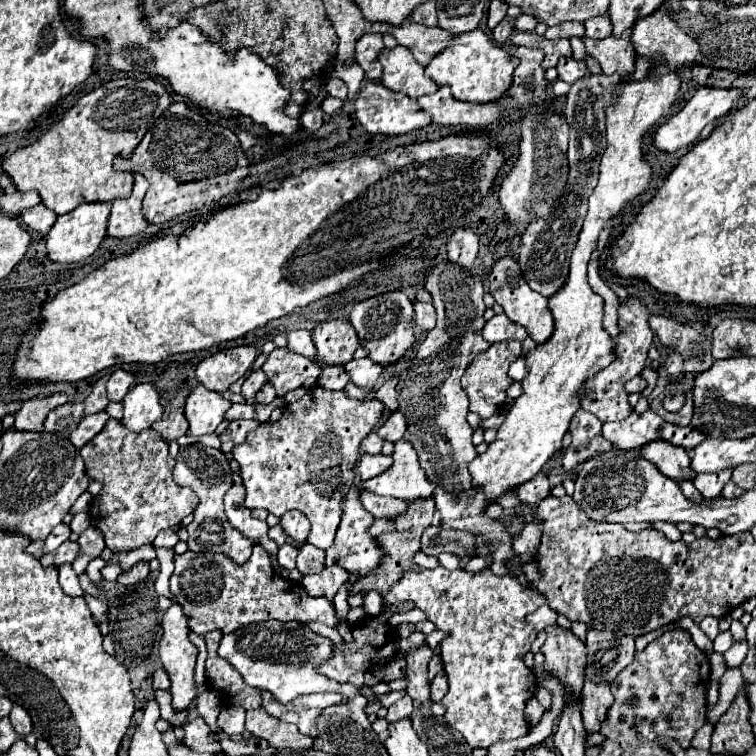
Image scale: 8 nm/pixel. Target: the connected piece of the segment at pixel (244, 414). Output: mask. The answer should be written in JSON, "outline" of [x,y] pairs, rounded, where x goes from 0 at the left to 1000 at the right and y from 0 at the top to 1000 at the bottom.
{"outline":[[[306,536],[303,544],[298,546],[298,554],[300,557],[311,557],[311,554],[335,554],[335,546],[337,546],[337,538],[335,536]]]}

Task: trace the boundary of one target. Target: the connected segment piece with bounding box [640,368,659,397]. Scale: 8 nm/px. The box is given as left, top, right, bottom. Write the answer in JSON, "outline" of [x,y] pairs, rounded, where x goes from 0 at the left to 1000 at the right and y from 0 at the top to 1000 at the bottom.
{"outline":[[[852,487],[847,496],[856,505],[854,516],[852,516],[849,521],[853,522],[853,525],[857,525],[868,511],[872,499],[870,492],[861,487]]]}

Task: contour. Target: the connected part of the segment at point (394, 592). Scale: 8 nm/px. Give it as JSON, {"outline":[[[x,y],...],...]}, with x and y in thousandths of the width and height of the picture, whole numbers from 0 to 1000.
{"outline":[[[578,750],[578,753],[557,753],[554,758],[538,755],[507,790],[507,798],[525,800],[533,792],[546,795],[557,808],[565,811],[567,821],[573,821],[578,832],[591,835],[597,840],[583,848],[583,869],[594,901],[594,914],[583,927],[591,938],[589,954],[599,964],[604,964],[623,988],[644,991],[657,980],[676,980],[697,972],[700,962],[692,951],[692,938],[694,930],[708,919],[710,896],[700,882],[694,882],[692,869],[700,861],[710,835],[702,827],[697,827],[692,819],[694,813],[716,803],[721,798],[721,790],[710,779],[692,774],[679,761],[652,761],[647,750],[634,758],[620,758],[612,753],[591,755],[589,750]]]}

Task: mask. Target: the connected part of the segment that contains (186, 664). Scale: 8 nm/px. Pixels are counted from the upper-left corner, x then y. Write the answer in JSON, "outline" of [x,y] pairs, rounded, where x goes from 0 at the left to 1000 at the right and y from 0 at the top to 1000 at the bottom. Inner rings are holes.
{"outline":[[[226,798],[226,803],[216,813],[213,829],[216,829],[216,843],[210,848],[210,866],[213,866],[213,877],[216,877],[216,882],[226,898],[229,938],[239,940],[239,938],[247,938],[247,933],[261,919],[255,911],[255,885],[258,885],[258,874],[261,874],[261,856],[250,848],[250,837],[253,837],[250,816],[242,811],[237,798]]]}

